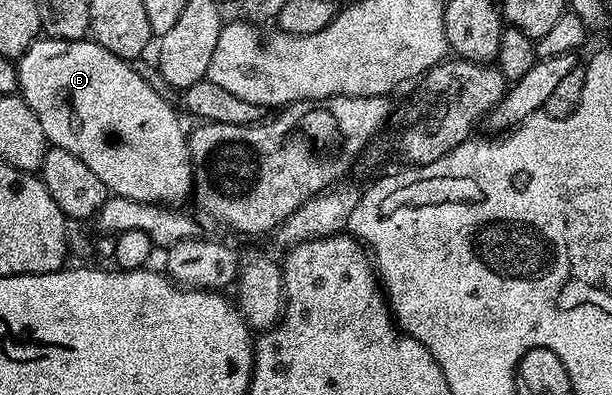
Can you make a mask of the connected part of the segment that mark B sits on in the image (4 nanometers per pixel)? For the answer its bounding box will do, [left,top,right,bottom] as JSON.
[17,36,193,208]

